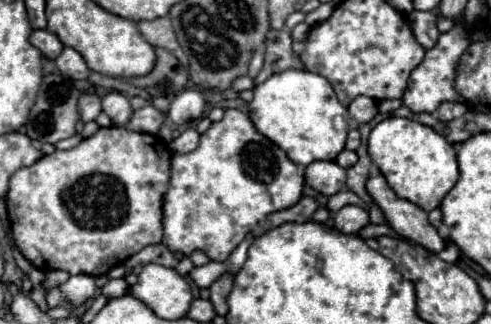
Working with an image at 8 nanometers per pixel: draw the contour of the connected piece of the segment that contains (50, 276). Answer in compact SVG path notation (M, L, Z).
M51 270L45 272L44 284L47 290L65 283L69 279L70 274L61 270Z

